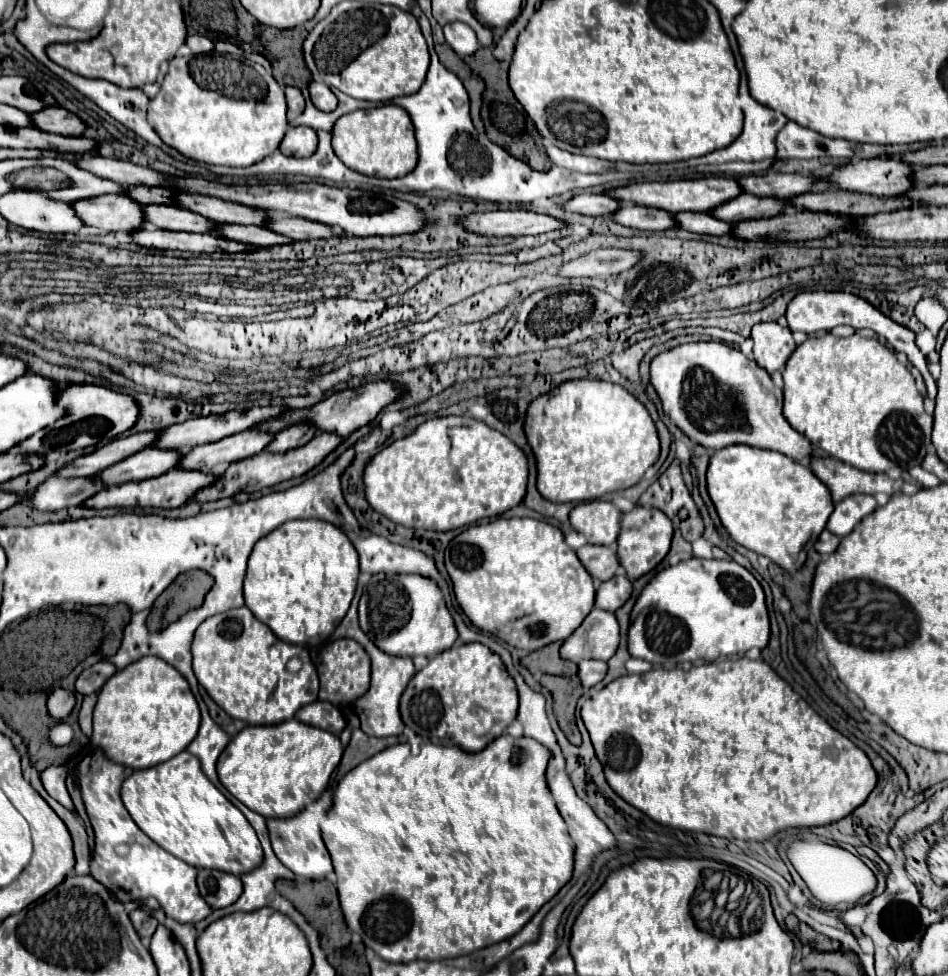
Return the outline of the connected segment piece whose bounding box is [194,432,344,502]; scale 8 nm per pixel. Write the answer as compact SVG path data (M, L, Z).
M316 434L316 438L312 438L306 446L300 446L300 448L294 448L294 450L288 450L288 452L282 452L282 454L274 454L274 452L260 452L256 454L254 458L246 458L242 462L236 462L232 464L222 476L220 480L210 486L210 488L204 488L200 490L194 500L196 502L210 502L210 500L220 500L220 498L230 498L230 496L236 496L238 492L258 492L262 488L270 488L274 484L280 484L284 480L290 480L290 478L298 478L298 476L304 476L306 472L310 472L312 468L316 468L318 464L322 464L326 460L328 454L332 454L340 444L344 442L344 438L340 438L338 434Z

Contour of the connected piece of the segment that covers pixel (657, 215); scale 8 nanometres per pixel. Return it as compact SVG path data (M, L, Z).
M624 202L624 206L616 212L614 220L622 226L630 226L638 230L658 230L658 232L672 230L678 226L674 214L650 206L636 206L634 202Z

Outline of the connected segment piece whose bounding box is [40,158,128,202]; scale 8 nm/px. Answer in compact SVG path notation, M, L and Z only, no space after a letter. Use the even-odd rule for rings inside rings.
M42 158L40 160L42 166L52 166L58 168L60 172L64 172L70 180L72 186L64 188L64 190L50 190L44 192L50 198L62 200L62 202L78 202L84 198L92 198L92 196L104 196L104 194L126 194L128 190L122 184L116 184L108 178L100 178L96 174L88 174L88 170L80 170L78 166L74 166L68 160L58 160L58 158Z

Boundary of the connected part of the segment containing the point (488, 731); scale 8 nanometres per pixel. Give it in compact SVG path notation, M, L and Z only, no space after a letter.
M478 642L462 644L460 648L454 646L450 650L444 650L440 656L434 656L426 668L414 674L400 700L402 720L408 728L412 728L420 736L448 738L466 752L478 752L488 742L498 738L514 722L516 710L518 710L518 690L514 678L508 674L502 658L494 654L488 646Z

